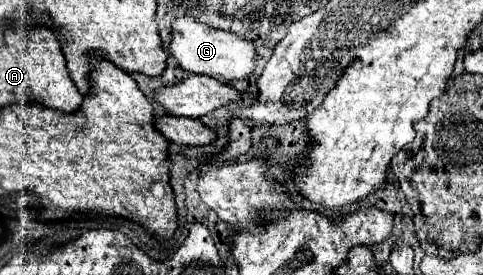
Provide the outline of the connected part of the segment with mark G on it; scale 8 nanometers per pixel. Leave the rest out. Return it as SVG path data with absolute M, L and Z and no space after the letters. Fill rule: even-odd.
M180 16L172 20L172 36L170 36L168 52L172 58L178 60L178 64L186 72L220 78L224 82L250 76L256 62L256 50L250 40L240 38L226 30L214 30L192 16Z

